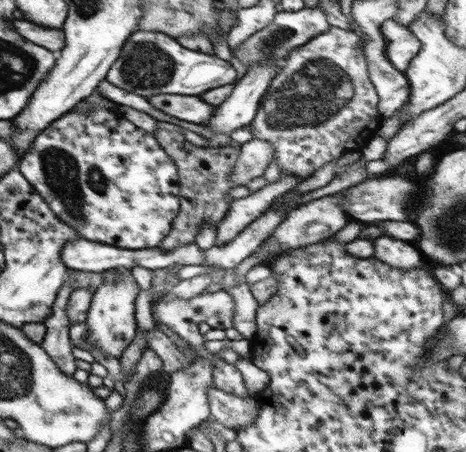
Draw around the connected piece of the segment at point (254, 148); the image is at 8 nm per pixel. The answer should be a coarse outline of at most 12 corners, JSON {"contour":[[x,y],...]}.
{"contour":[[252,139],[240,147],[230,180],[246,185],[272,162],[272,144]]}

